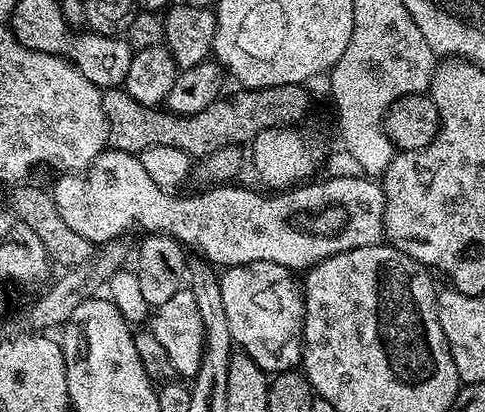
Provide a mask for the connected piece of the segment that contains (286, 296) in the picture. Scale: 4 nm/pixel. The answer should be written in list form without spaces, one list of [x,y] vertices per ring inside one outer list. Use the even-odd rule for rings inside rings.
[[[256,261],[256,270],[249,271],[243,265],[228,267],[219,274],[222,289],[222,304],[226,307],[226,315],[230,318],[230,327],[235,334],[234,341],[242,347],[243,352],[258,363],[258,367],[269,375],[275,375],[299,366],[302,353],[298,345],[298,337],[287,329],[288,321],[301,316],[304,312],[304,298],[301,290],[292,282],[293,274],[286,269],[276,269],[278,263]],[[262,279],[268,285],[259,289],[256,280]],[[252,317],[260,317],[255,321]],[[257,325],[257,329],[252,329]],[[248,329],[252,329],[248,333]]]

